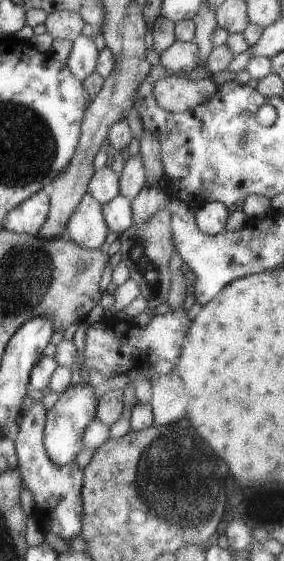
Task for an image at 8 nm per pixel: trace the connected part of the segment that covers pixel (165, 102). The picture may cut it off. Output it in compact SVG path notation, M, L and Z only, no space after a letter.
M168 74L154 83L157 104L166 111L185 113L209 100L218 86L211 78L191 81L187 76Z

